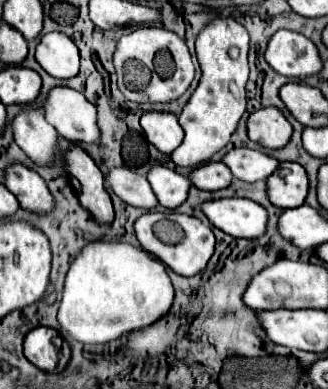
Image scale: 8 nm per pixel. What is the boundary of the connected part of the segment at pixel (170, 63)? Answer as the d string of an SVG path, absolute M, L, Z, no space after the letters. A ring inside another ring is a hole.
M139 27L123 35L113 55L119 91L135 103L167 103L179 99L193 81L195 67L183 39L163 27Z

